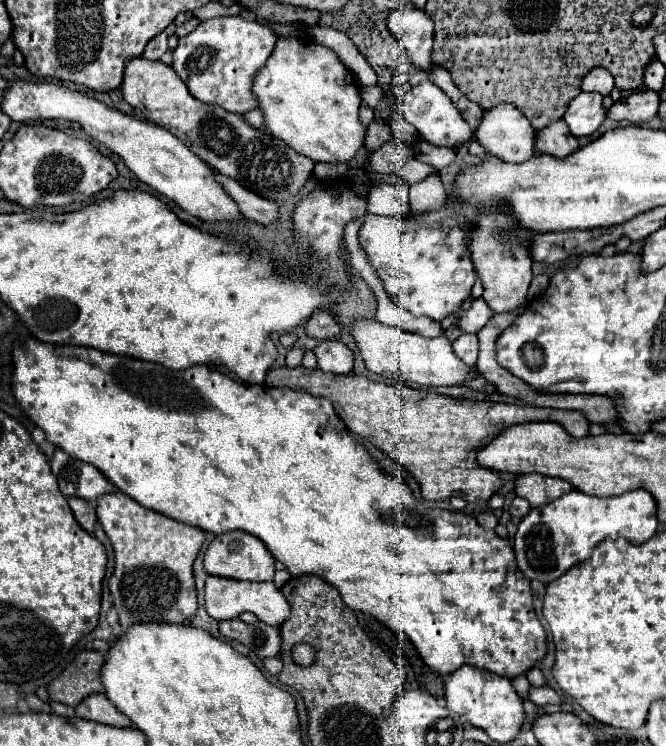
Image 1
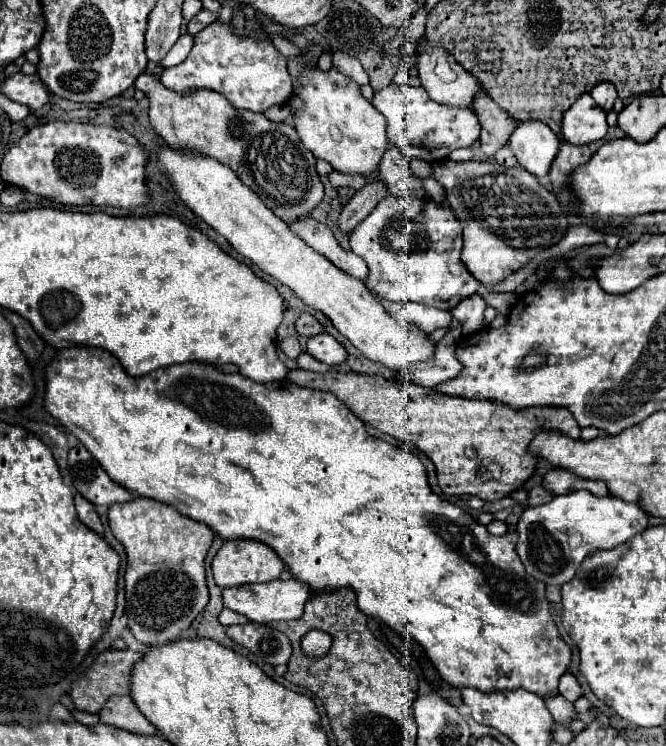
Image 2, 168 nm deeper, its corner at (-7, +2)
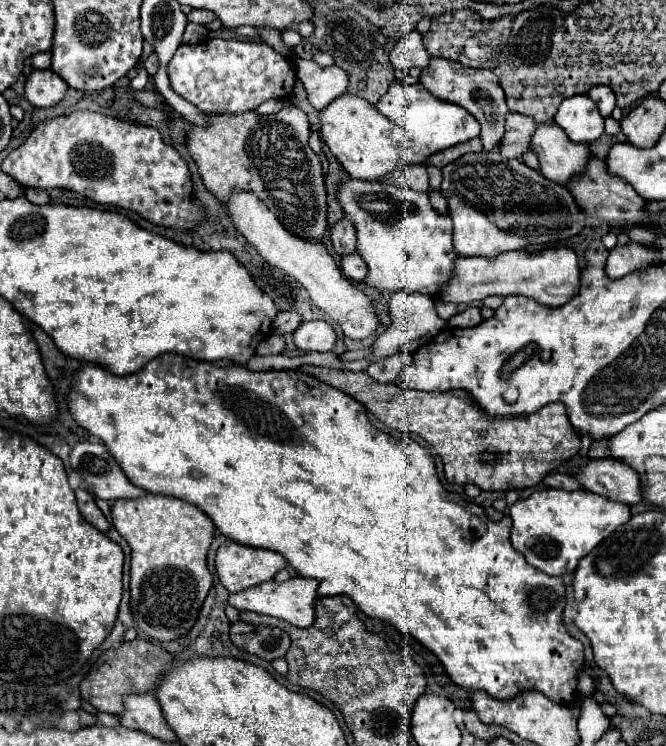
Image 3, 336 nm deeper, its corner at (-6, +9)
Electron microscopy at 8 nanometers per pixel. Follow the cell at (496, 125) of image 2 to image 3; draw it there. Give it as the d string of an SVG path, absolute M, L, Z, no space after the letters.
M509 113L505 119L505 135L497 147L505 159L519 159L525 151L529 151L529 139L535 131L535 121L521 113Z

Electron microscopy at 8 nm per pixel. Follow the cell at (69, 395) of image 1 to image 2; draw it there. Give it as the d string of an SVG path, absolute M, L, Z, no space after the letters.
M72 346L62 350L58 360L54 360L46 370L46 410L70 432L74 434L94 458L102 464L108 476L134 492L136 496L160 500L172 504L180 514L208 524L218 536L224 540L258 540L270 546L282 562L290 568L292 576L300 582L306 582L316 592L336 590L336 588L352 588L356 594L356 602L360 612L372 618L380 618L390 628L400 634L412 636L428 654L432 664L444 682L454 688L476 688L480 692L496 692L496 690L516 690L526 688L542 698L550 698L558 694L558 680L566 674L572 662L570 646L560 638L554 620L550 618L550 602L546 598L546 584L530 578L516 554L516 532L506 532L504 536L492 536L486 526L476 522L466 510L460 506L442 500L430 490L426 468L414 452L392 446L380 438L374 438L366 432L364 422L344 406L330 392L302 388L290 380L278 382L254 382L242 374L222 374L210 364L186 362L172 364L166 368L158 368L140 378L128 378L118 358L102 348L88 346Z

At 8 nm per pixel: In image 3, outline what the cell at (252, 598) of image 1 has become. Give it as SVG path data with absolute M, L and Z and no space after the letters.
M291 577L283 583L265 581L257 587L249 587L247 591L239 591L229 595L229 605L239 611L255 611L263 615L271 615L277 619L285 619L291 625L311 625L313 623L313 601L317 597L317 581L307 577Z

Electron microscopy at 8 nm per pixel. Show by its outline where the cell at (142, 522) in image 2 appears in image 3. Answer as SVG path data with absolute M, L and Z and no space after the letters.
M153 493L133 501L115 501L111 517L115 529L131 547L131 613L137 627L155 641L179 639L193 627L213 585L205 555L215 525L195 505Z

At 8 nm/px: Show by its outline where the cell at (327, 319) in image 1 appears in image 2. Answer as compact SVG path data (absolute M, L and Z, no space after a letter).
M302 314L298 320L296 320L296 332L300 336L314 336L314 334L320 334L322 332L322 324L316 322L314 316L310 314Z

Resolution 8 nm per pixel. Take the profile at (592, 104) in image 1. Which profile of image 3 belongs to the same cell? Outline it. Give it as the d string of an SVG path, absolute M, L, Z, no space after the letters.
M575 95L559 105L555 123L575 143L591 143L603 135L603 117L589 95Z

